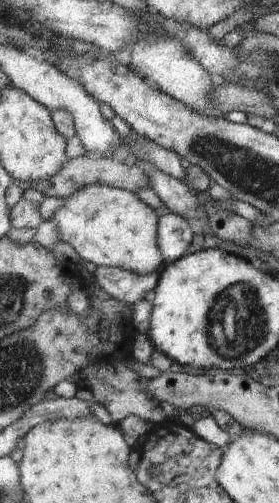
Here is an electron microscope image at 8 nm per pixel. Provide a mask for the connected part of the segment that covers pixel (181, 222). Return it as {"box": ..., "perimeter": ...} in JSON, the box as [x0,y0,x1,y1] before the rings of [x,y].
{"box":[156,212,193,265],"perimeter":[[[170,212],[158,217],[156,244],[166,265],[183,257],[193,241],[193,231],[187,220],[180,215]]]}

